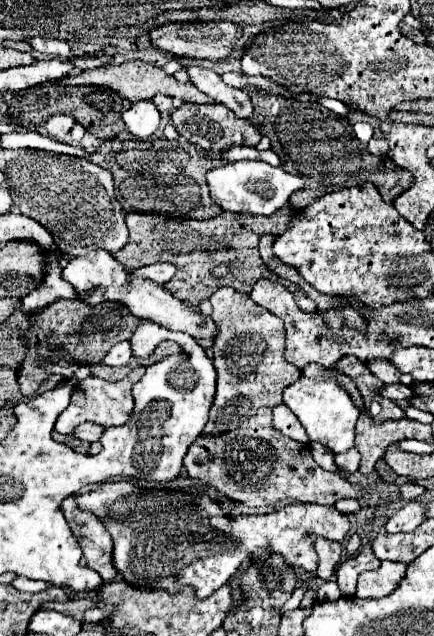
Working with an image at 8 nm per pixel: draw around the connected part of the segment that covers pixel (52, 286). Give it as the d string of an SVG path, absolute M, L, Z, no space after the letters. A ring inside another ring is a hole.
M52 255L44 283L26 295L22 299L22 305L28 313L36 313L58 299L80 299L80 295L76 295L76 289L70 283L64 283L58 259Z

